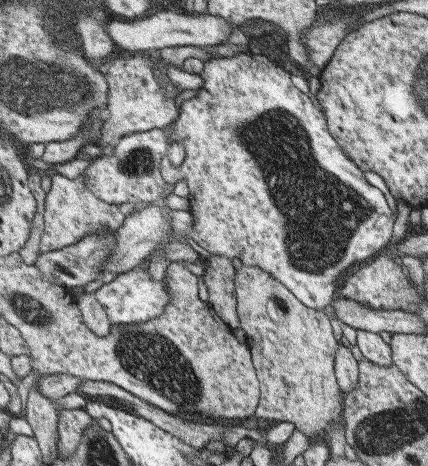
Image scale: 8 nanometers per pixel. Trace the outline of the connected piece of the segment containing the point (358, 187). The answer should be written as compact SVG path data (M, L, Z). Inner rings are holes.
M240 52L238 56L232 58L213 58L208 62L203 62L204 68L201 72L204 78L204 86L193 98L185 101L182 106L182 113L177 122L168 130L154 129L150 132L138 132L131 135L125 135L114 146L114 154L98 156L90 167L86 170L87 182L90 191L98 195L102 201L110 204L124 205L126 203L140 204L142 202L159 204L162 201L162 194L166 192L168 183L175 185L178 181L185 180L190 188L191 210L194 213L194 229L188 233L198 245L208 250L211 255L222 255L228 259L238 258L244 264L260 267L268 273L274 274L280 282L290 287L294 294L306 306L316 309L328 308L328 304L334 298L336 292L336 280L338 276L347 268L350 268L354 262L366 260L374 254L374 248L379 254L382 248L388 244L392 238L394 222L396 222L396 212L388 206L384 194L377 188L368 183L364 177L365 171L358 168L350 157L342 152L342 148L336 144L337 139L332 138L329 126L326 126L324 115L314 104L312 100L304 94L299 88L296 88L294 81L296 78L292 71L289 71L282 64L278 64L273 58L268 58L266 54L254 53L253 55ZM182 141L188 149L188 158L182 166L174 167L168 159L170 145L173 142ZM270 178L274 184L270 186Z

